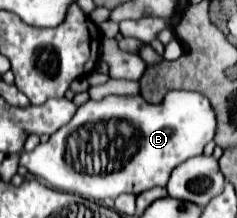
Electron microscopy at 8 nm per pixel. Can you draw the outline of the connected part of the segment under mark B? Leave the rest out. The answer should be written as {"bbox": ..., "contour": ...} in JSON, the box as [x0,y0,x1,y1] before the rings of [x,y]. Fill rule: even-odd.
{"bbox":[20,90,216,200],"contour":[[[170,90],[160,104],[148,104],[142,96],[106,96],[104,100],[88,100],[82,104],[74,118],[56,130],[46,142],[40,142],[32,152],[22,152],[20,164],[28,168],[38,180],[54,190],[64,190],[78,194],[86,200],[104,200],[116,198],[122,192],[144,192],[152,186],[166,186],[170,172],[184,160],[202,154],[204,146],[214,138],[216,118],[210,102],[188,90]],[[104,120],[120,120],[134,126],[132,142],[116,142],[116,166],[108,174],[80,174],[70,164],[66,164],[66,140],[68,136],[82,128],[84,124],[96,124]]]}

